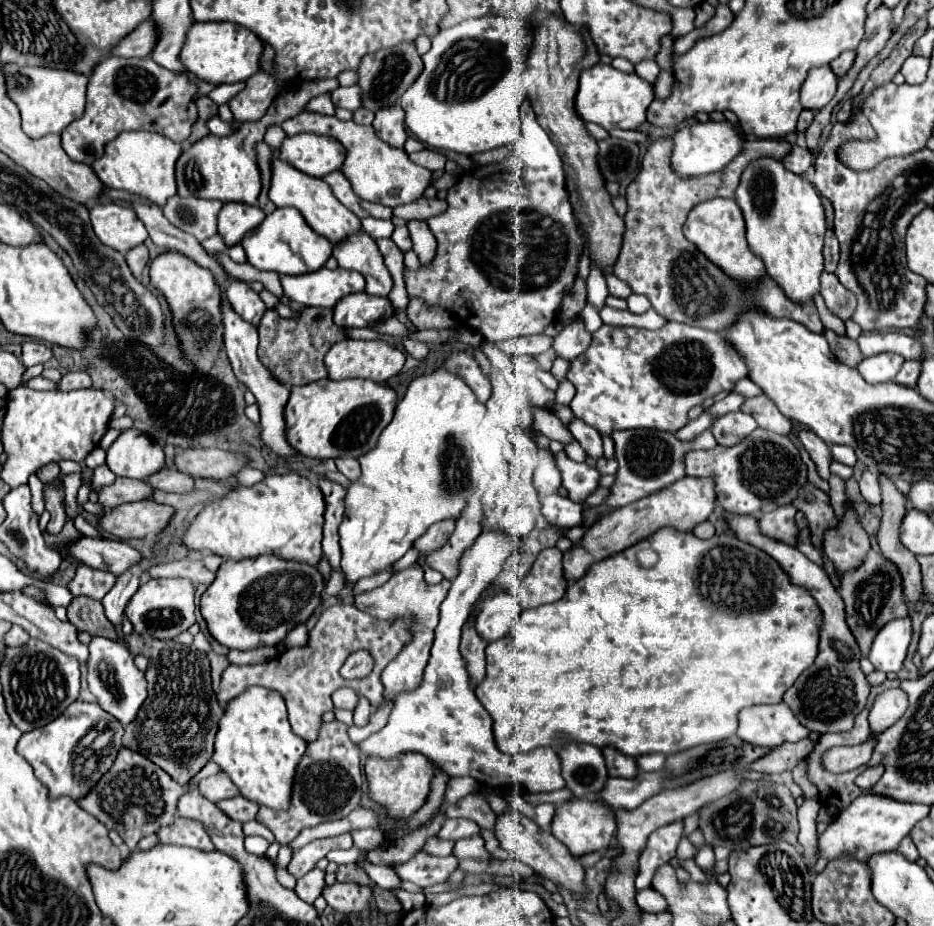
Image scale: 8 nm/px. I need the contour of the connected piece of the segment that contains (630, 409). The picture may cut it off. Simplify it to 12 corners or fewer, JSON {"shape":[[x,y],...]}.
{"shape":[[593,332],[571,360],[575,418],[677,432],[749,376],[719,332]]}

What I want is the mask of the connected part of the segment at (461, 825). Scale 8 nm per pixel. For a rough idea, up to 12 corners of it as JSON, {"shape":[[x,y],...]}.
{"shape":[[445,820],[435,838],[461,840],[481,836],[471,820]]}

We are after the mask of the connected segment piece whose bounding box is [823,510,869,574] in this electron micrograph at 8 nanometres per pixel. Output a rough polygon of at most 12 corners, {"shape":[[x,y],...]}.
{"shape":[[845,512],[835,534],[827,534],[825,554],[839,574],[859,566],[869,538],[857,514]]}

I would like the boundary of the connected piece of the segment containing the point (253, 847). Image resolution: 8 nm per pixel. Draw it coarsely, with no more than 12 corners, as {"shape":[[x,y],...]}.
{"shape":[[245,836],[245,848],[263,856],[269,842],[261,836]]}

